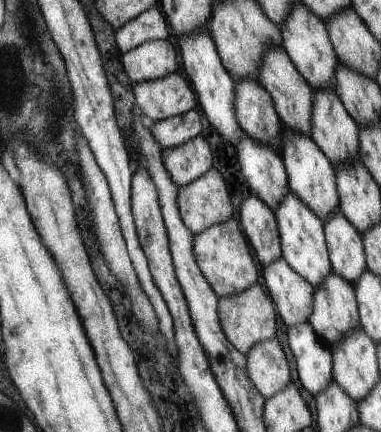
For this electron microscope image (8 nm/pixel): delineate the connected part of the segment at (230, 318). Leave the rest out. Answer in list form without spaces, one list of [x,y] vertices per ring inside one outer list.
[[[253,283],[252,286],[248,286],[246,290],[236,295],[222,296],[218,307],[218,315],[226,337],[244,355],[258,342],[276,338],[276,311],[270,297],[264,293],[264,289],[258,283]]]

